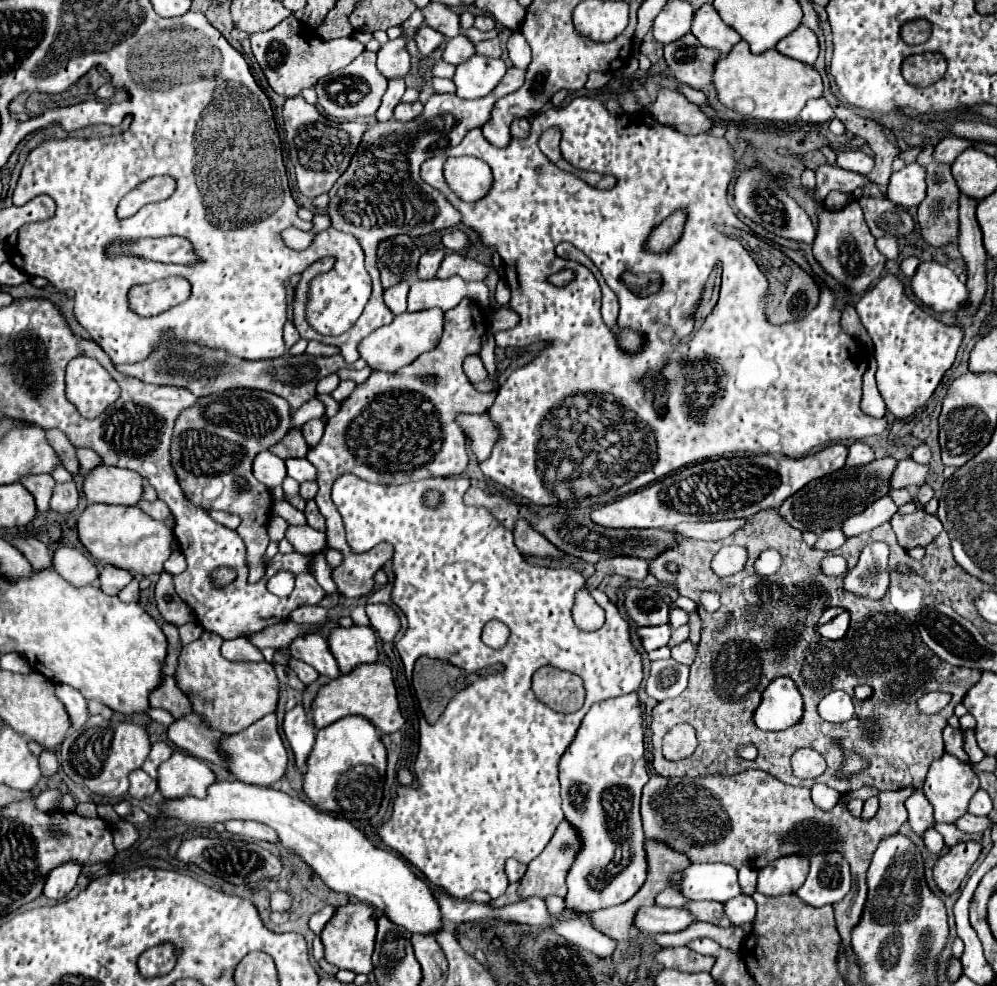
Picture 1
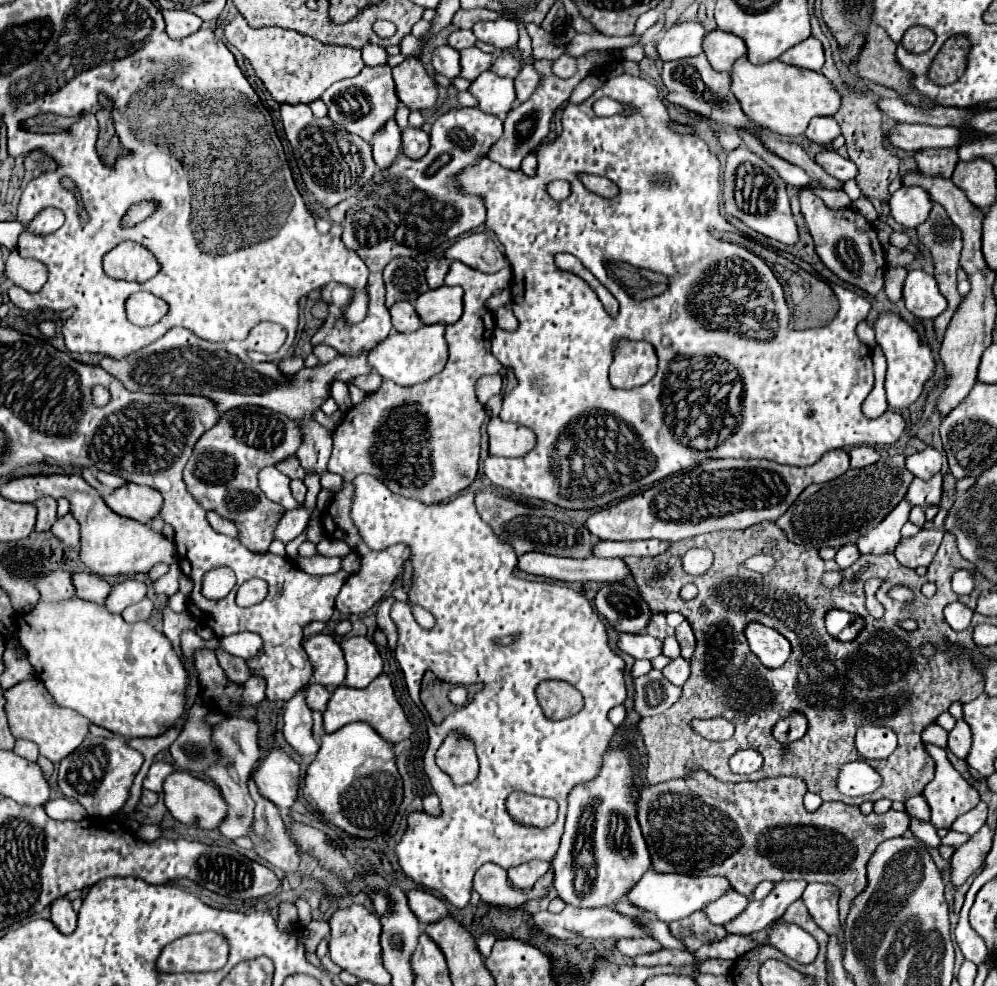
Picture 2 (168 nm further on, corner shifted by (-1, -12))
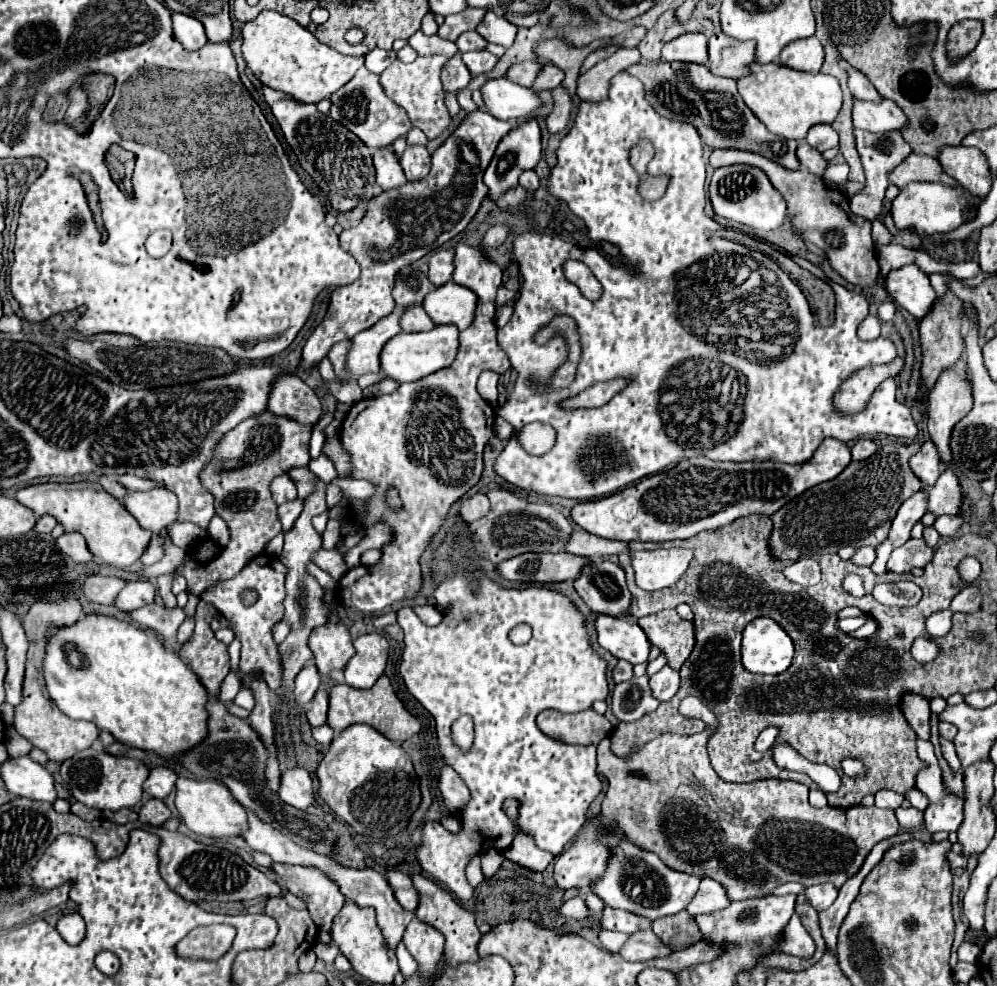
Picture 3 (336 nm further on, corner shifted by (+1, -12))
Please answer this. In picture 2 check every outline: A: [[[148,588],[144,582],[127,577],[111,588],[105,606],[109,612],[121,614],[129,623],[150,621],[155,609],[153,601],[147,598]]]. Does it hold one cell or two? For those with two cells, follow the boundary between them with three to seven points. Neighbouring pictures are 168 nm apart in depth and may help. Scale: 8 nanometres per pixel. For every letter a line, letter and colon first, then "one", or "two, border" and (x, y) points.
A: two, border (146, 598), (144, 597), (140, 601), (128, 605), (120, 613)

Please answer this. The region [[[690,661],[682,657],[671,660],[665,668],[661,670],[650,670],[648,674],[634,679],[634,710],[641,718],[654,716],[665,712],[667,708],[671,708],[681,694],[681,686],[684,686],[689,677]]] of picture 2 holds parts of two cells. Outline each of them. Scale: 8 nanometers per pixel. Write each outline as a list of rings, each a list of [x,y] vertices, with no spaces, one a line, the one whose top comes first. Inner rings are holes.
[[[682,657],[671,660],[668,665],[662,670],[662,675],[669,684],[681,687],[688,681],[690,661]]]
[[[650,670],[648,674],[634,679],[633,683],[633,707],[641,718],[665,712],[680,698],[681,687],[669,684],[661,670]]]

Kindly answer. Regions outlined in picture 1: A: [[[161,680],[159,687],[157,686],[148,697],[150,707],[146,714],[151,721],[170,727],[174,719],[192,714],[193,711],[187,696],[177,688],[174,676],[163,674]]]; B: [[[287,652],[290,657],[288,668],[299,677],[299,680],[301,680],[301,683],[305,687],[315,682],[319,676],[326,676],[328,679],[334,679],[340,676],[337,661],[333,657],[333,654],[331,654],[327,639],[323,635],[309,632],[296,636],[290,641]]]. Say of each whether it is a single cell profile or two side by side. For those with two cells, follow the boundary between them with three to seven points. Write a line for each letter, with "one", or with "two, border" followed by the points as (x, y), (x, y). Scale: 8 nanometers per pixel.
A: two, border (150, 707), (162, 707), (174, 718)
B: two, border (290, 657), (305, 661), (320, 675)

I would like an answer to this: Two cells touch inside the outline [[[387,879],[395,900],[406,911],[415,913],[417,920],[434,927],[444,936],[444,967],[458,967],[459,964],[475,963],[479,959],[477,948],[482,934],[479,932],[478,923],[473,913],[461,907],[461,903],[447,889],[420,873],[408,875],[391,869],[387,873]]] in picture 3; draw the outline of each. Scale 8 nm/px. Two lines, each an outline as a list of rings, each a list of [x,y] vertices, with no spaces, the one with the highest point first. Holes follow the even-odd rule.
[[[391,869],[387,873],[387,879],[391,891],[394,892],[395,900],[398,900],[406,911],[415,913],[418,909],[420,895],[418,895],[418,890],[414,888],[411,875]]]
[[[411,875],[414,888],[418,890],[420,900],[418,909],[415,912],[415,918],[424,924],[434,927],[445,938],[443,950],[444,967],[458,967],[463,963],[475,963],[479,959],[478,944],[482,938],[478,929],[478,923],[475,921],[473,913],[461,907],[461,903],[447,891],[443,886],[435,883],[433,879],[423,875]]]

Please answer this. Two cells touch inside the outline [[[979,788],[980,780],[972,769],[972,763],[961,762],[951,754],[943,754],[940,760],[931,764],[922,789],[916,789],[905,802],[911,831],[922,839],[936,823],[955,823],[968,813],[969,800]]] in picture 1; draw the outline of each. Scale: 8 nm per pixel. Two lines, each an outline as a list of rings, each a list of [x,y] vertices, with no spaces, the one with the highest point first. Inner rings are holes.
[[[945,753],[940,760],[931,764],[922,791],[931,803],[936,823],[955,823],[958,818],[968,813],[969,800],[979,788],[980,780],[972,769],[972,763],[961,762]]]
[[[916,789],[916,792],[905,802],[908,813],[908,823],[911,831],[915,832],[919,838],[925,837],[925,832],[935,827],[934,811],[925,797],[922,789]]]

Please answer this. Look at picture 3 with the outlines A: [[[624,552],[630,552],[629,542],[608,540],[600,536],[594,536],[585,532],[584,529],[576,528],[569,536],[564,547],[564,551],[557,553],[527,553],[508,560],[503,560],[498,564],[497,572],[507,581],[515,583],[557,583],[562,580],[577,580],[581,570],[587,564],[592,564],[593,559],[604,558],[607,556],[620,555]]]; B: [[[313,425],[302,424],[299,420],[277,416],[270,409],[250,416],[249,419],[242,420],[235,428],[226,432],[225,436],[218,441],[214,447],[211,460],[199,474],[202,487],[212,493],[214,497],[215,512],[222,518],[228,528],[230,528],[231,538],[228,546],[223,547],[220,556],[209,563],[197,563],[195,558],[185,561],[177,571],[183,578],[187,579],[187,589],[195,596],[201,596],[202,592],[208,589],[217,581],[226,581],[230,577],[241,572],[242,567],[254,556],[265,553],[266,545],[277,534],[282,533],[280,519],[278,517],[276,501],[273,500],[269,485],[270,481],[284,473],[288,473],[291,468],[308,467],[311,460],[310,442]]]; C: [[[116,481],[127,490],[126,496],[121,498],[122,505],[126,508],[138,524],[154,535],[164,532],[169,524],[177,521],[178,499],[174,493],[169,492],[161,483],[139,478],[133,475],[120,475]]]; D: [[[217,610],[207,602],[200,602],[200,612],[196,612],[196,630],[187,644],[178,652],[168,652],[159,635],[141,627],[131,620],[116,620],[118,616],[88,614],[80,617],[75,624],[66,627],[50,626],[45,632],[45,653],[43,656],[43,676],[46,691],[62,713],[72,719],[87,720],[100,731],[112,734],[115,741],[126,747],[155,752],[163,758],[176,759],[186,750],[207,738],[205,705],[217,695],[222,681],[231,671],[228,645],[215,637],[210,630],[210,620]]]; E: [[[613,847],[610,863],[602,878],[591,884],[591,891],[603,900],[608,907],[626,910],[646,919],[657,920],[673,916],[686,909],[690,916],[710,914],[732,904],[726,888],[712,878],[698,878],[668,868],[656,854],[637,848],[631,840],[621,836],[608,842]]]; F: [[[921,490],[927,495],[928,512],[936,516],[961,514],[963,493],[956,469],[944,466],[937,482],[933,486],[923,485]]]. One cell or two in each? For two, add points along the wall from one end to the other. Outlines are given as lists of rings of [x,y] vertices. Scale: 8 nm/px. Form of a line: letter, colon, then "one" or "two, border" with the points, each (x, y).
A: two, border (564, 551), (576, 555), (589, 556), (592, 559)
B: one
C: two, border (161, 486), (144, 490), (127, 491)
D: two, border (177, 652), (177, 655), (193, 671), (210, 697)
E: two, border (701, 879), (698, 889), (685, 908)
F: one

